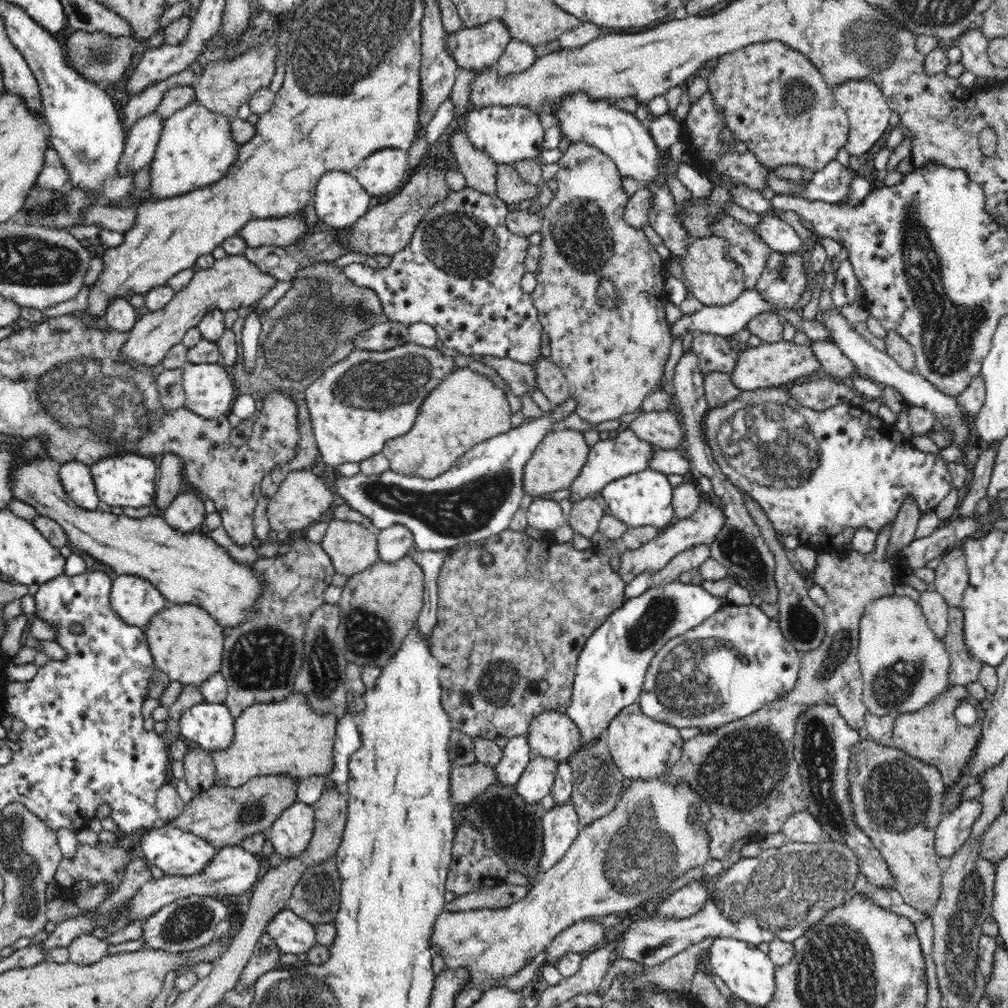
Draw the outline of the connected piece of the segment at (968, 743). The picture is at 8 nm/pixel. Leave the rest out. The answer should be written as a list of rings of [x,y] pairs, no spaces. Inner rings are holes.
[[[949,686],[932,704],[913,713],[902,713],[895,717],[892,746],[930,765],[942,775],[945,791],[951,791],[961,779],[965,768],[973,759],[977,744],[982,740],[984,711],[981,701],[970,696],[965,686]],[[960,700],[967,700],[979,715],[972,726],[964,726],[954,717],[954,708]]]

